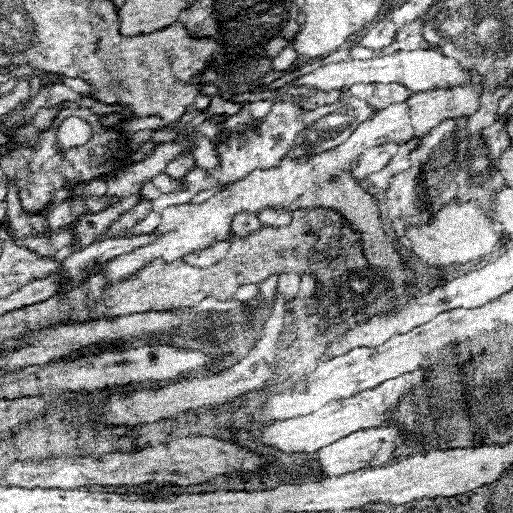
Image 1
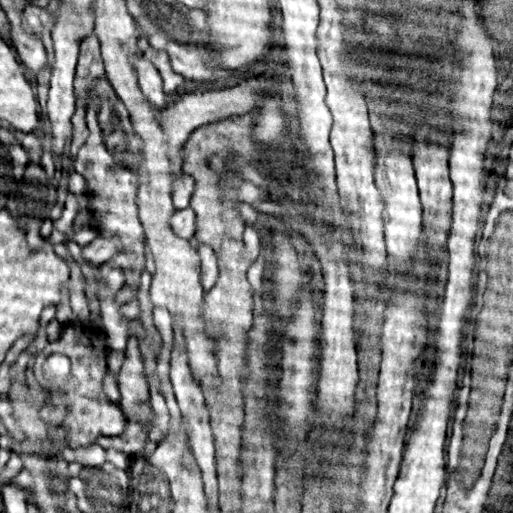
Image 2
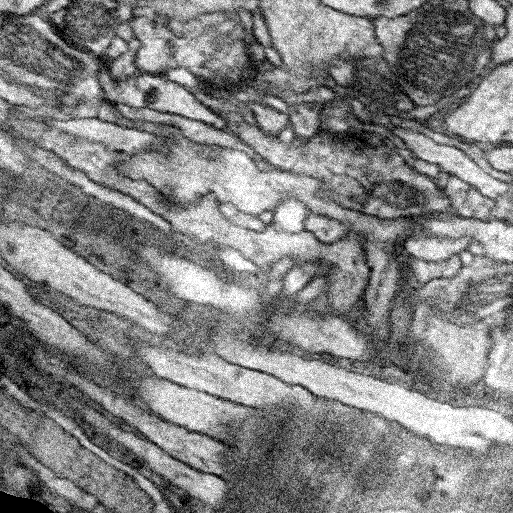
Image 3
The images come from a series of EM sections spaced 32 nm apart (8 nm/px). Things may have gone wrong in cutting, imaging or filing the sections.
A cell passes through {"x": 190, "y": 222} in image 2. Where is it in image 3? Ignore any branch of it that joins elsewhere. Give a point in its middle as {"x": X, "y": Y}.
{"x": 289, "y": 217}

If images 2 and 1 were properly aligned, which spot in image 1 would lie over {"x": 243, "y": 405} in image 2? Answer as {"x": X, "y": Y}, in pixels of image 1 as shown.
{"x": 80, "y": 321}

